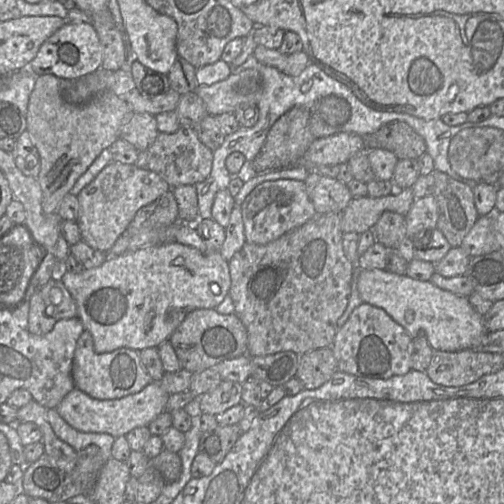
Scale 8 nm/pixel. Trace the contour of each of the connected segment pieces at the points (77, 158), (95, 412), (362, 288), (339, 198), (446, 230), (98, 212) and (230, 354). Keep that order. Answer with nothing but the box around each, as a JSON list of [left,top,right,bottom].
[[26,74,134,214],[55,381,169,437],[357,269,489,352],[304,171,353,214],[433,171,477,247],[76,161,169,252],[170,308,248,373]]

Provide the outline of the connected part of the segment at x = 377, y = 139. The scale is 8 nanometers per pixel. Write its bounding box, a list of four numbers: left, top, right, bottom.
[364,120,427,159]

